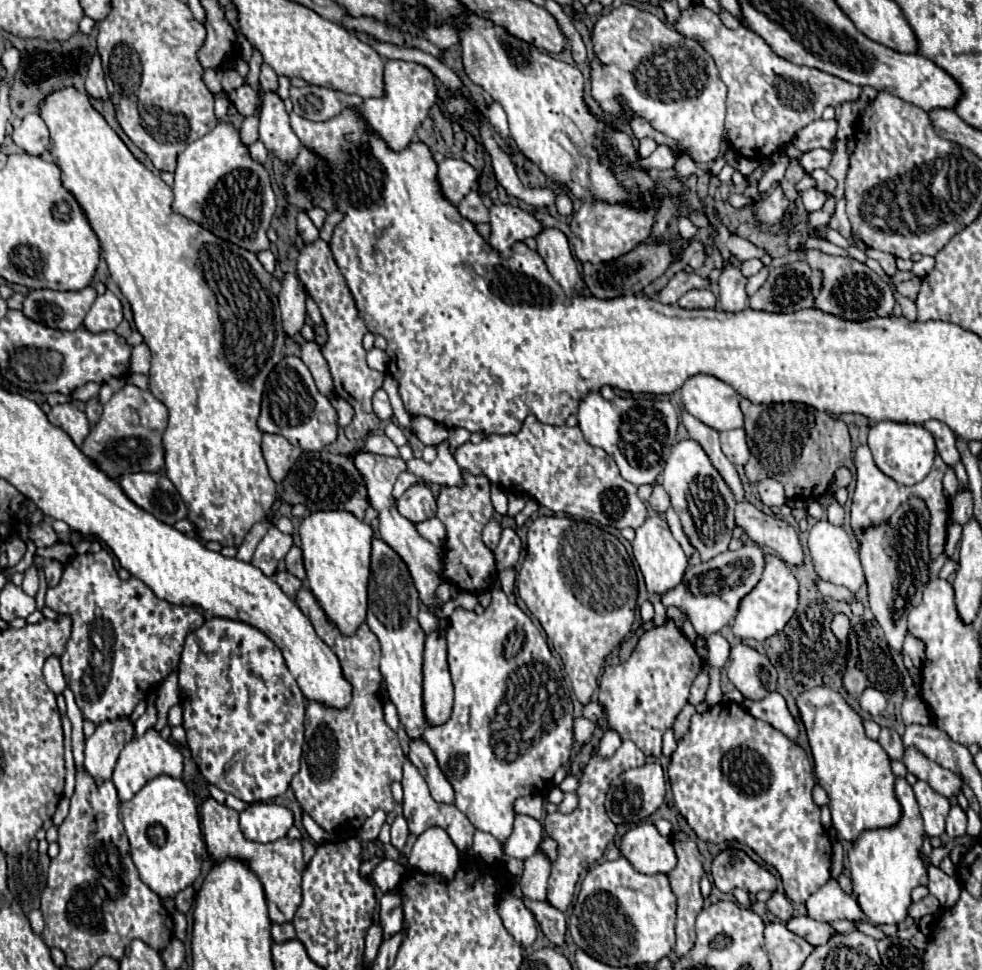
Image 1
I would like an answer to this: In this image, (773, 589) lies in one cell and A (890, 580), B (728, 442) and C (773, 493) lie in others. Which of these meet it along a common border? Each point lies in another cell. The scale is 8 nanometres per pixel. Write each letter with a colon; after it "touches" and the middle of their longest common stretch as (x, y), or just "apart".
A: apart
B: apart
C: apart

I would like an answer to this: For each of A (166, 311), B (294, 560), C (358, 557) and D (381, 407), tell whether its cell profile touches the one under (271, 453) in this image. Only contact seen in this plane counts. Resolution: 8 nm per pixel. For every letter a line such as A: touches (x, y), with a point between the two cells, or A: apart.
A: touches (266, 463)
B: apart
C: apart
D: apart

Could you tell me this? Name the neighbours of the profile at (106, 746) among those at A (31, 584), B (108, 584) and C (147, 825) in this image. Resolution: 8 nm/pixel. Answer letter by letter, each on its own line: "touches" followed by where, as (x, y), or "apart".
A: apart
B: touches (113, 720)
C: apart

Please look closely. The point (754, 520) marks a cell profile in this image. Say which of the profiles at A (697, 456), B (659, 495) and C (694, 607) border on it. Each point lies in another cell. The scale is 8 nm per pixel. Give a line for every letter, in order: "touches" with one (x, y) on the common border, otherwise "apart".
A: touches (734, 515)
B: apart
C: touches (758, 545)

